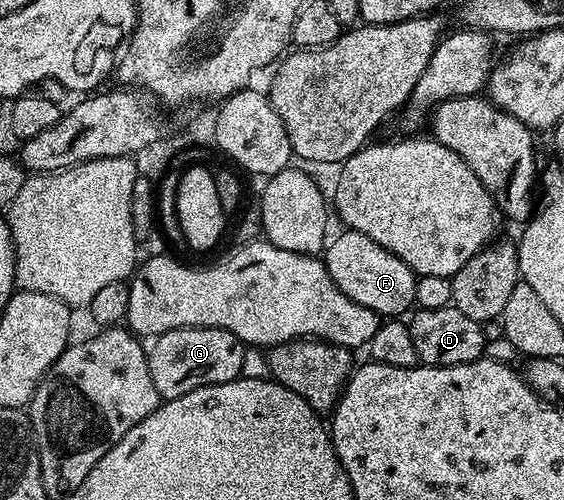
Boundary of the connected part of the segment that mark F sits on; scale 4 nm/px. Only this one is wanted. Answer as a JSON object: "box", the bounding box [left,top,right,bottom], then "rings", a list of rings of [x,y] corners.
{"box":[324,230,418,316],"rings":[[[355,230],[342,232],[333,242],[334,239],[325,247],[324,261],[336,288],[340,288],[344,296],[356,300],[356,304],[364,304],[364,308],[372,308],[372,312],[380,316],[402,316],[415,305],[418,278],[404,260]]]}

